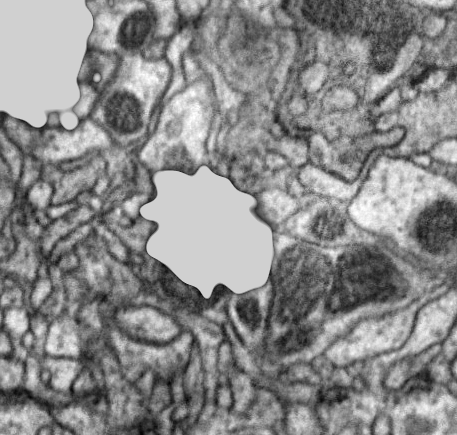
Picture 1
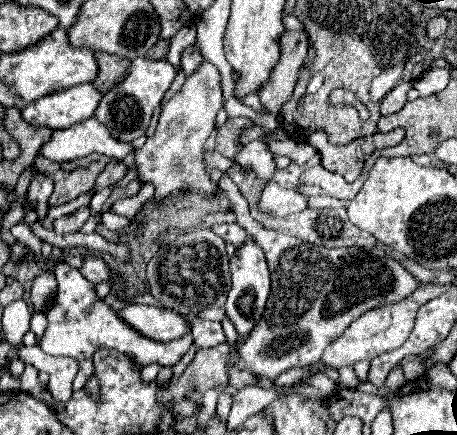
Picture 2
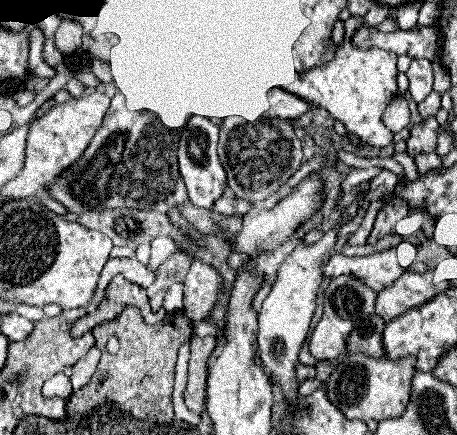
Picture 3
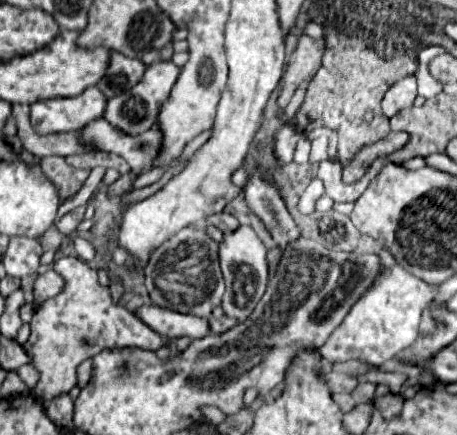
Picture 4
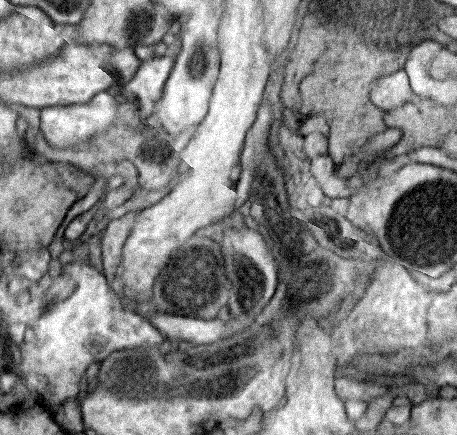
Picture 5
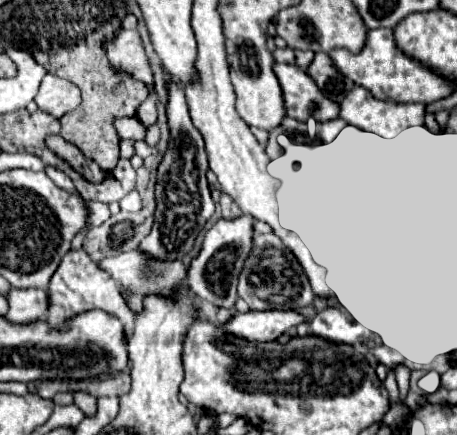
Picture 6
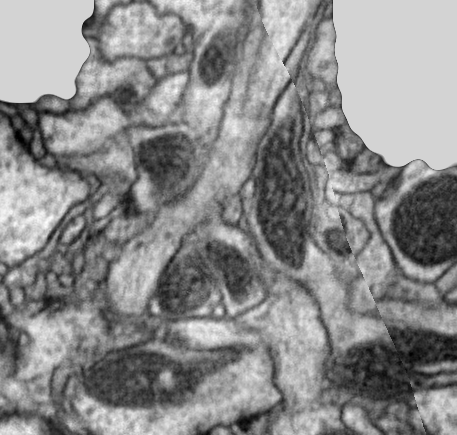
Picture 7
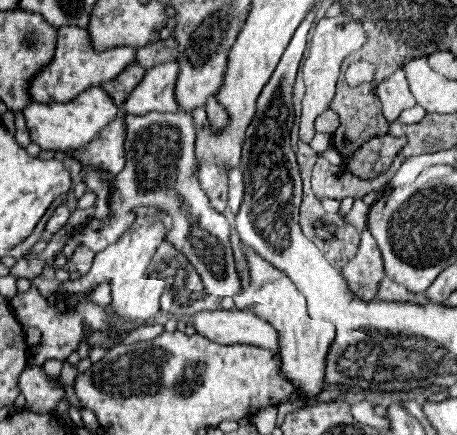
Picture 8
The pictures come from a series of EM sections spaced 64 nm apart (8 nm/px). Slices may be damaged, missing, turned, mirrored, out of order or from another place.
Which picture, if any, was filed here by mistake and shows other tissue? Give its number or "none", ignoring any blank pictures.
none

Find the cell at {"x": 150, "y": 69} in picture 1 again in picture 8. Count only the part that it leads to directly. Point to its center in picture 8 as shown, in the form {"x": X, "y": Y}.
{"x": 156, "y": 94}

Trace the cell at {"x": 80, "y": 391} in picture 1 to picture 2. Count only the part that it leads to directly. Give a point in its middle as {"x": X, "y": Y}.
{"x": 79, "y": 323}

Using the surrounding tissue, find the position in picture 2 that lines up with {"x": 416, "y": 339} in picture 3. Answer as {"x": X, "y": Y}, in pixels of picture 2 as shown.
{"x": 68, "y": 62}

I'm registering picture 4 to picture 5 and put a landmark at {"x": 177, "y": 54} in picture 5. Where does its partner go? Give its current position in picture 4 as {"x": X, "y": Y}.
{"x": 185, "y": 59}

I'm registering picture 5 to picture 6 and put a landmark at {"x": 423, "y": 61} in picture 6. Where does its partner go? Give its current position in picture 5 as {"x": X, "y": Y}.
{"x": 41, "y": 66}

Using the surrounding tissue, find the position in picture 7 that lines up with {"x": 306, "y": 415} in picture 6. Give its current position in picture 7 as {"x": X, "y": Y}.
{"x": 154, "y": 423}

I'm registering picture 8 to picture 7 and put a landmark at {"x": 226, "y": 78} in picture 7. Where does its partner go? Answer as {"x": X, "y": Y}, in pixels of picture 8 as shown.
{"x": 210, "y": 68}

